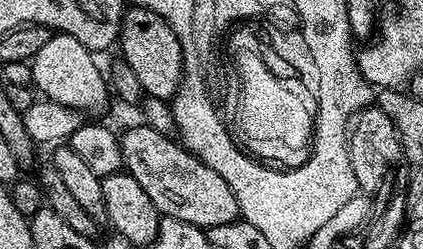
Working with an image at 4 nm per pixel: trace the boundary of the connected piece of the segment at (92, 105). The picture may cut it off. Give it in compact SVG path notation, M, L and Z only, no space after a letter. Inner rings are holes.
M54 32L47 44L35 55L31 62L33 81L38 94L55 103L63 103L72 109L80 109L82 114L97 115L97 112L111 98L111 86L106 74L97 66L93 58L94 50L66 33ZM37 84L37 85L36 85ZM41 92L41 93L40 93Z

